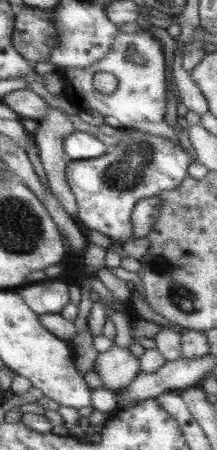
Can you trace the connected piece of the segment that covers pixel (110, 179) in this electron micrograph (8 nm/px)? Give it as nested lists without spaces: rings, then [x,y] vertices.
[[[120,128],[118,133],[119,136],[118,143],[111,147],[106,145],[106,152],[103,155],[99,155],[96,158],[87,158],[87,159],[78,159],[78,160],[68,160],[68,162],[64,165],[65,169],[65,181],[69,186],[70,192],[74,195],[76,201],[76,214],[78,220],[81,221],[82,225],[85,225],[87,229],[91,231],[96,231],[105,237],[108,237],[112,243],[125,243],[130,239],[134,238],[132,232],[131,225],[131,210],[134,208],[136,201],[138,199],[143,199],[144,197],[155,196],[162,191],[169,191],[171,189],[175,189],[186,176],[186,167],[191,163],[191,158],[189,158],[189,154],[185,153],[185,150],[181,149],[181,146],[173,144],[171,140],[167,138],[162,138],[161,136],[152,135],[149,133],[145,133],[141,130],[137,130],[134,128]]]

